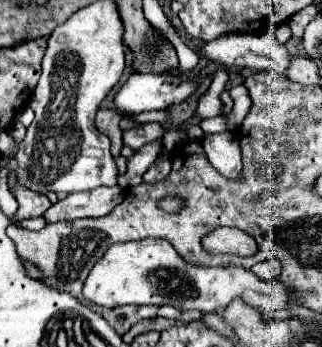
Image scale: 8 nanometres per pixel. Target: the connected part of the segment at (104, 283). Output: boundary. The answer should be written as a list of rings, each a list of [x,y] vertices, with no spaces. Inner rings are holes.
[[[141,239],[111,245],[91,269],[83,285],[83,297],[101,307],[173,305],[177,309],[199,309],[203,313],[227,307],[235,297],[241,297],[253,309],[259,307],[265,311],[285,309],[293,303],[279,281],[263,281],[241,267],[193,267],[185,263],[165,239]]]

